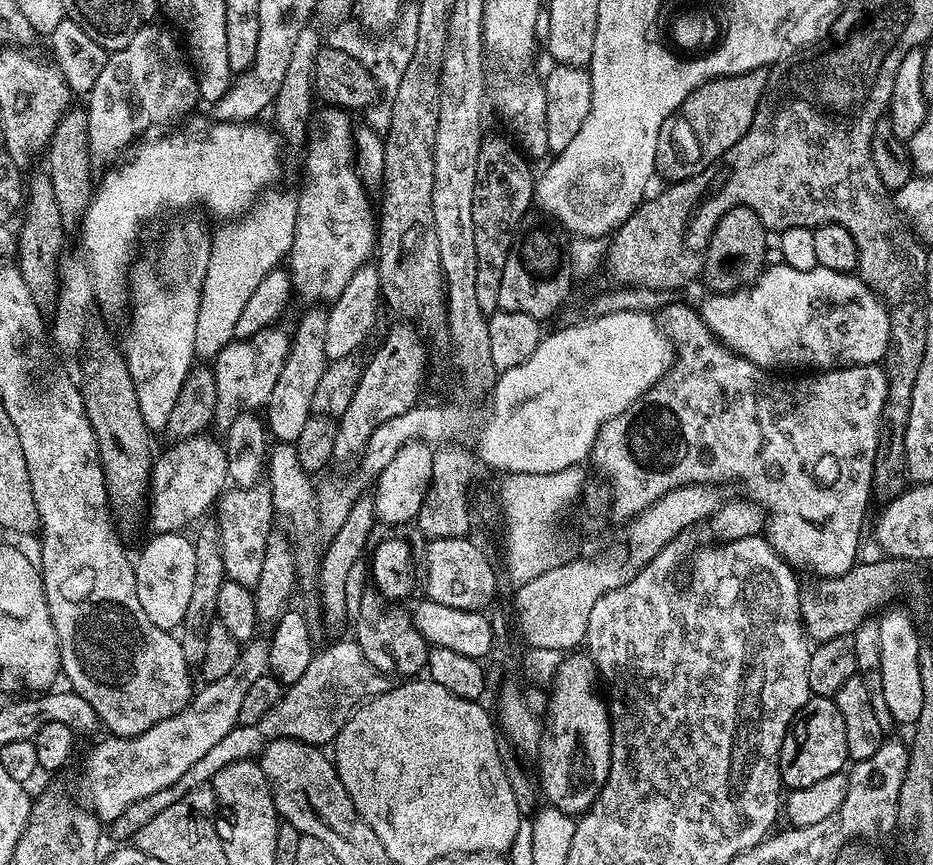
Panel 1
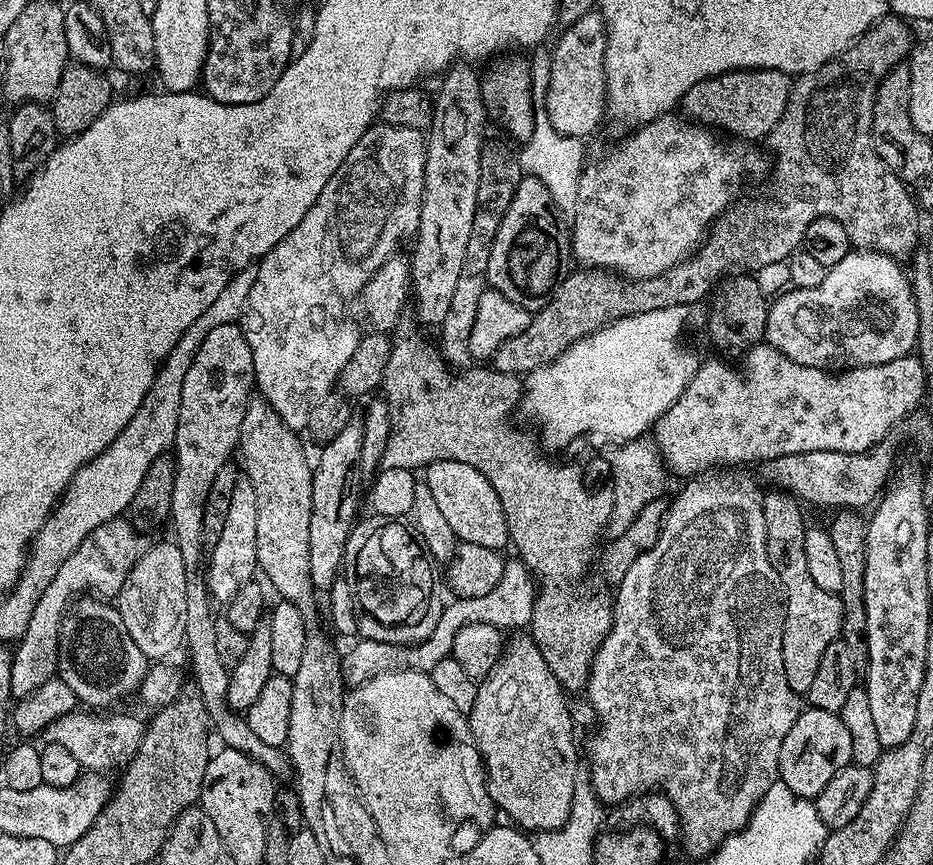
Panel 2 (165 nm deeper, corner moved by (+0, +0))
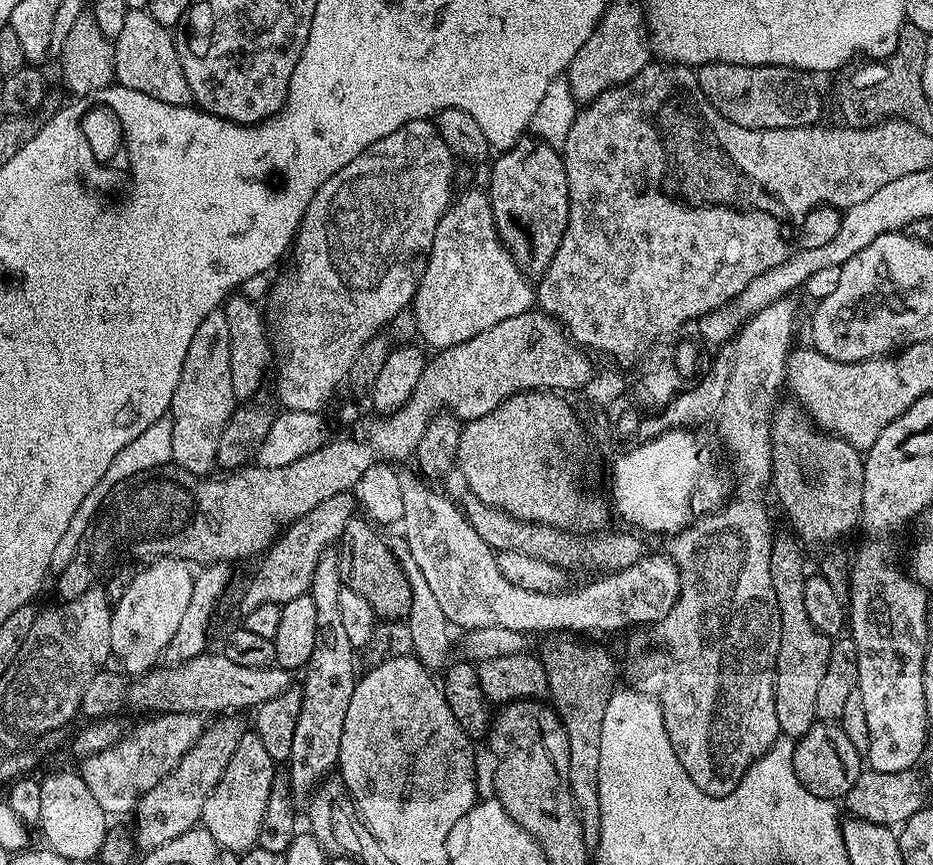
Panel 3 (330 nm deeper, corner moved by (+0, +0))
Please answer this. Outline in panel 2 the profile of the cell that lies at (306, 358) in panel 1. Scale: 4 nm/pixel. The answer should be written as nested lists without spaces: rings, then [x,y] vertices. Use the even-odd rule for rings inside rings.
[[[373,123],[358,138],[354,150],[346,154],[346,162],[342,162],[334,178],[326,182],[326,190],[318,194],[318,202],[306,210],[306,218],[255,265],[254,286],[246,294],[246,306],[238,323],[254,358],[255,387],[262,399],[278,410],[278,418],[286,426],[307,429],[314,406],[337,387],[340,372],[350,362],[350,354],[354,354],[362,337],[362,329],[348,313],[352,299],[363,293],[373,274],[384,265],[386,258],[394,255],[399,249],[396,247],[407,236],[417,235],[427,148],[425,133],[419,128]]]

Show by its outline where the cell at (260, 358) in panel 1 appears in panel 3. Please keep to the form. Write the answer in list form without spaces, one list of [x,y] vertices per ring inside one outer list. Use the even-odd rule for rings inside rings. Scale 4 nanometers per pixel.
[[[217,310],[202,318],[202,326],[190,338],[186,362],[182,362],[182,378],[174,390],[170,415],[174,450],[172,459],[190,474],[207,477],[217,467],[218,442],[232,412],[238,407],[234,386],[230,386],[230,329],[226,314]]]

